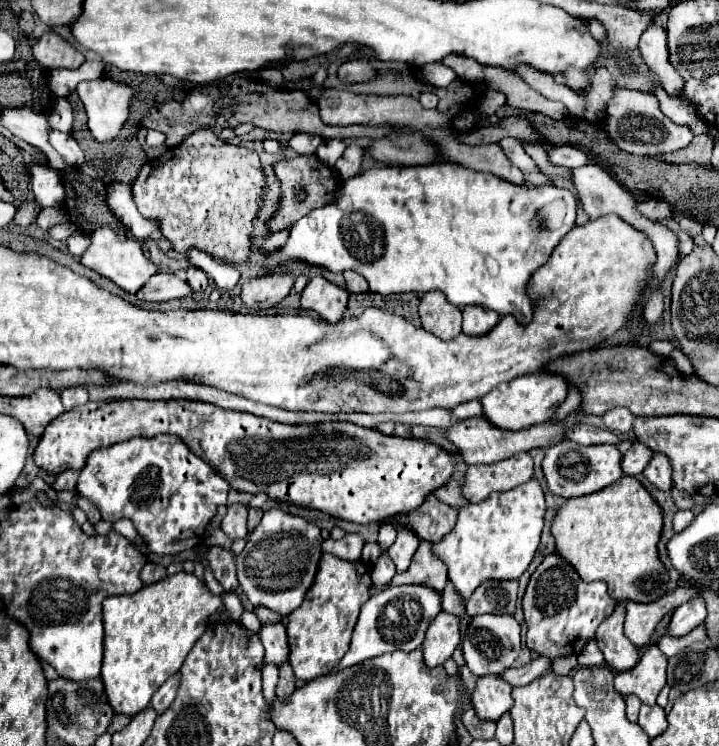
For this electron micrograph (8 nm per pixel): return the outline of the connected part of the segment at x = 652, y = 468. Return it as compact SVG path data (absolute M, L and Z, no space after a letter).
M655 453L651 463L645 467L643 475L659 491L669 491L671 489L671 463L669 463L669 459L665 455Z

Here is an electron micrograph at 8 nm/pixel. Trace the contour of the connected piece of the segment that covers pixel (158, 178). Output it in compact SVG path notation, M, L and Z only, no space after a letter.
M203 127L181 145L147 161L133 183L133 197L145 219L159 221L163 237L171 241L177 253L185 255L187 249L199 249L225 263L245 265L263 181L255 151L223 143L213 129Z

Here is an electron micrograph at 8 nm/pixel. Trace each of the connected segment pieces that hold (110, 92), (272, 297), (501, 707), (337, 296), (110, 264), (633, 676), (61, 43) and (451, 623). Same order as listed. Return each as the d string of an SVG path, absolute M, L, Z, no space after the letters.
M95 79L81 81L77 93L85 105L93 137L99 143L115 139L127 119L133 91L127 85L109 79Z
M287 273L249 279L241 285L241 301L251 309L269 309L279 305L291 291L293 277Z
M495 675L479 677L477 687L471 695L477 717L485 721L497 721L503 713L507 713L513 705L511 689L513 687L509 683L505 683Z
M321 275L313 277L301 293L301 307L317 311L323 321L339 323L343 319L343 311L347 309L349 293Z
M101 225L97 231L91 233L91 245L85 251L85 255L81 257L81 263L85 267L97 271L99 275L111 279L125 293L137 293L151 279L151 275L157 273L155 265L143 255L139 241L131 236L119 234L109 225Z
M657 645L649 647L641 661L629 669L615 675L615 691L619 695L637 695L645 705L655 705L659 691L667 683L667 657L657 649Z
M47 31L41 35L41 39L33 47L33 57L49 69L55 67L77 69L85 61L83 53L75 45L59 37L55 31Z
M441 611L439 617L435 617L435 621L429 625L425 641L421 645L427 667L443 665L453 655L453 651L461 639L459 629L461 629L459 619L453 617L451 613Z

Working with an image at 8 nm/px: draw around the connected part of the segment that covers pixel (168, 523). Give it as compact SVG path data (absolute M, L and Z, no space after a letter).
M155 435L151 439L129 439L103 449L97 449L87 457L77 481L77 493L89 499L101 513L105 521L115 523L117 519L131 519L135 529L143 535L149 549L157 555L175 555L185 549L203 543L205 527L213 519L219 505L227 503L229 485L215 473L215 469L201 457L191 453L191 449L177 435Z

